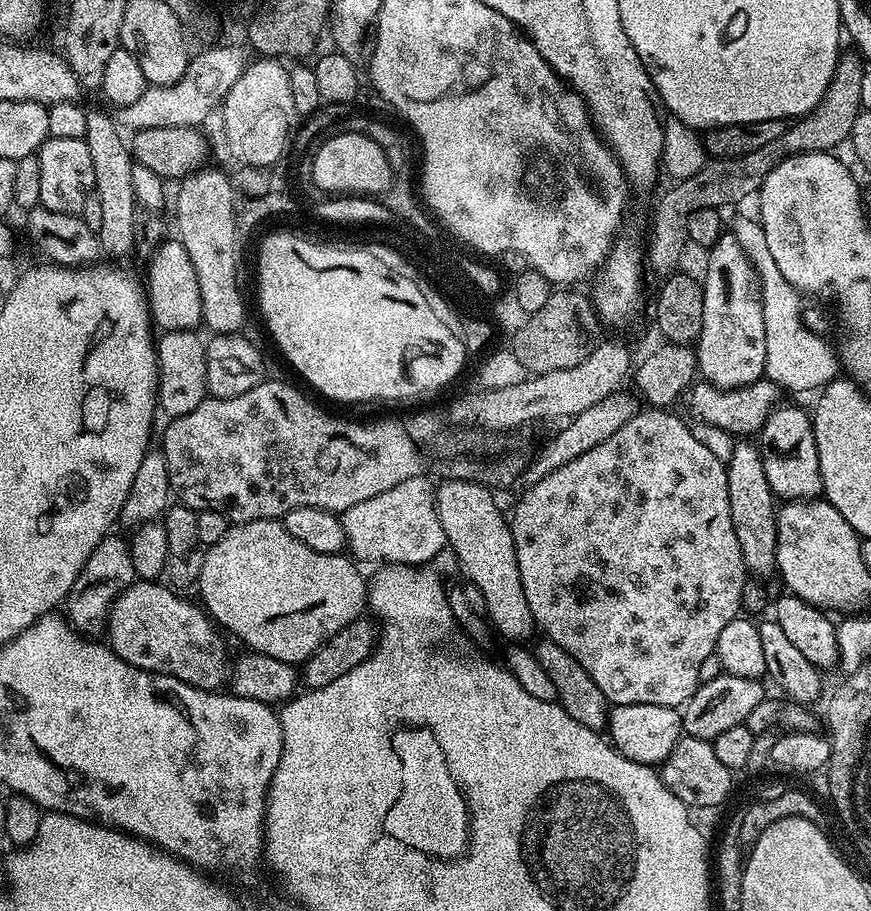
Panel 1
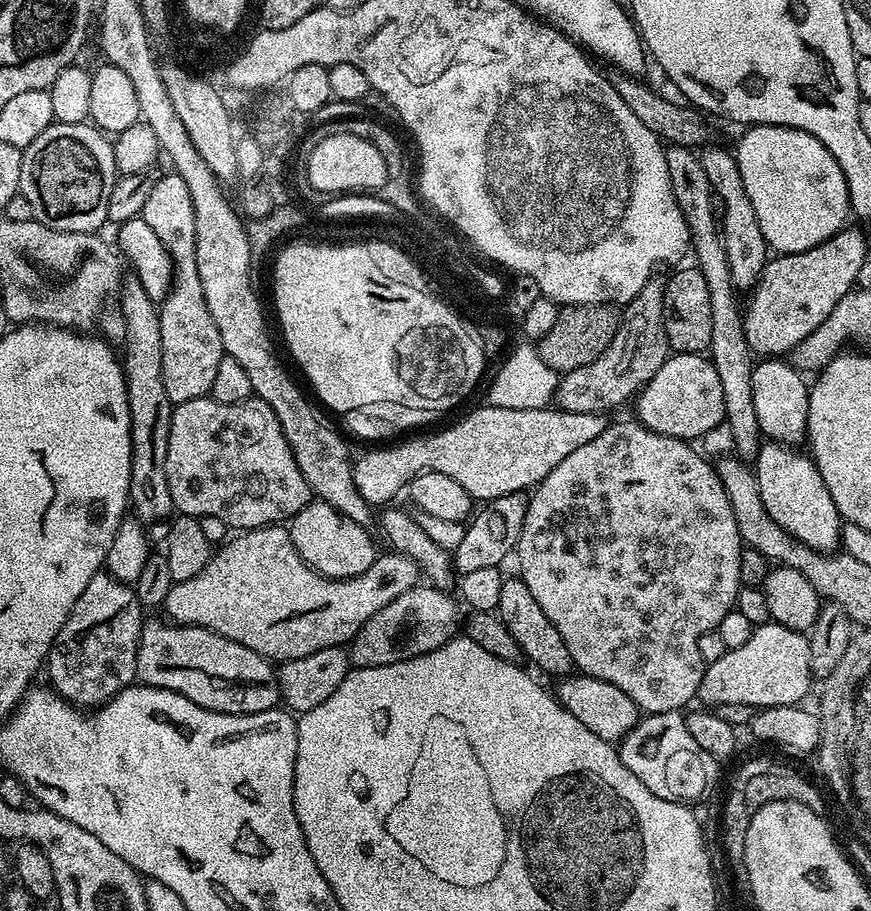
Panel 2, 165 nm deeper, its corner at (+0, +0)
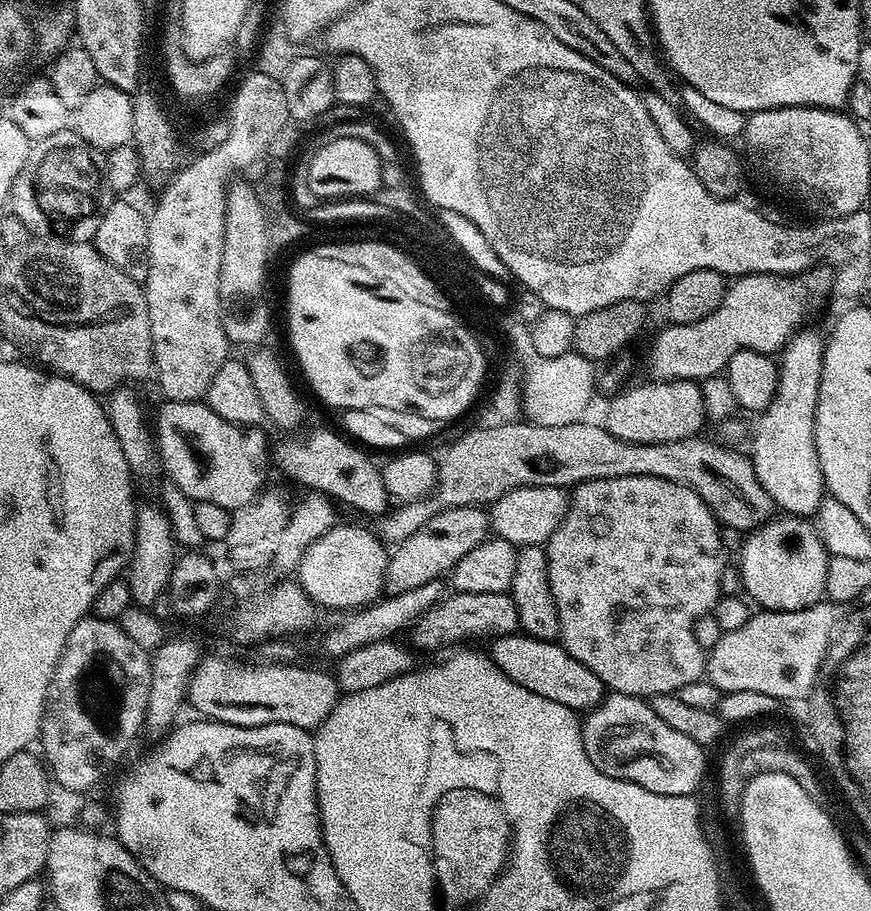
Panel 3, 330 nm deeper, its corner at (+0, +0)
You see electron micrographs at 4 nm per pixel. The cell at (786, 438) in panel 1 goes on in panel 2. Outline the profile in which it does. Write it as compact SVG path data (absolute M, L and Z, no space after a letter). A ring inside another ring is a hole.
M764 358L753 367L752 385L754 386L754 414L758 414L758 426L761 437L785 446L796 446L805 439L808 430L808 394L809 381L800 377L801 371L784 358Z

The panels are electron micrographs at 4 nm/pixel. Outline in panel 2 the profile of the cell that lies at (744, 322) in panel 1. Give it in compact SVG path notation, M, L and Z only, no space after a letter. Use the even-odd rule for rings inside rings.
M705 146L699 149L702 170L706 170L706 178L710 178L713 193L725 203L725 212L719 217L722 229L726 262L730 262L730 278L732 285L738 290L751 290L758 282L764 265L770 259L770 249L766 238L762 238L762 230L758 226L758 214L754 214L754 206L746 194L746 186L742 186L742 174L738 170L738 162L731 151L724 148Z

